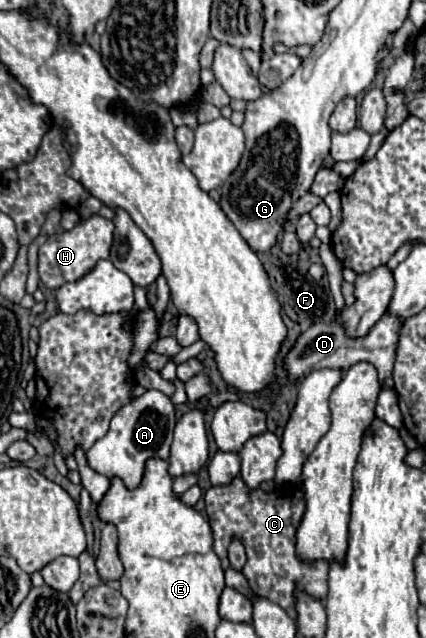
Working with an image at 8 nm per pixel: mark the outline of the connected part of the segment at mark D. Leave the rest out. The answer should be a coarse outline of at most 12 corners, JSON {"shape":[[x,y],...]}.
{"shape":[[385,314],[349,340],[337,320],[313,324],[285,358],[291,378],[313,368],[375,364],[393,388],[401,320]]}

